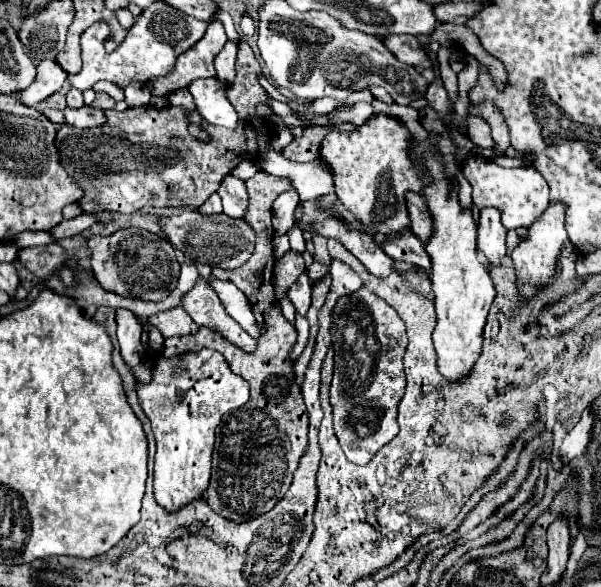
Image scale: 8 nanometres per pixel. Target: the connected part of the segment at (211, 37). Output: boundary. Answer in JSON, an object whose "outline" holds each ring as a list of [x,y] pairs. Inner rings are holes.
{"outline":[[[214,20],[208,24],[206,34],[198,44],[176,58],[174,68],[166,76],[158,76],[146,82],[150,94],[166,96],[172,90],[186,88],[196,78],[214,78],[214,58],[224,48],[226,34],[222,22]]]}

